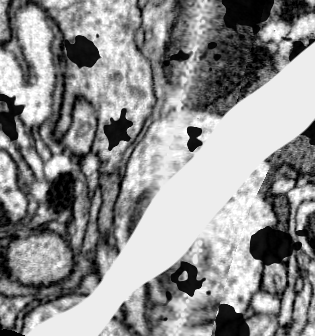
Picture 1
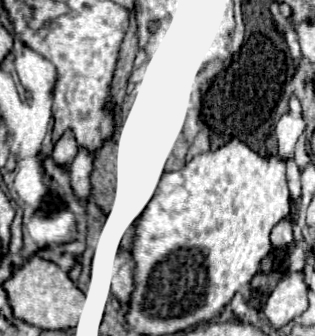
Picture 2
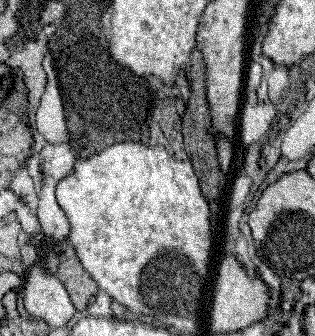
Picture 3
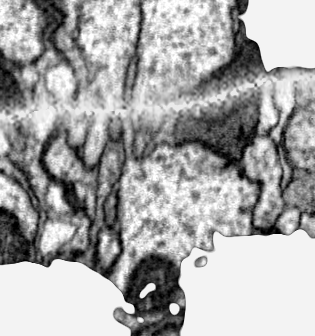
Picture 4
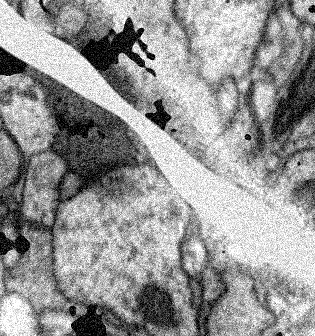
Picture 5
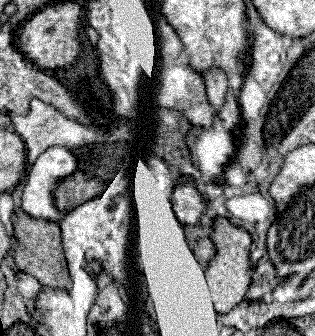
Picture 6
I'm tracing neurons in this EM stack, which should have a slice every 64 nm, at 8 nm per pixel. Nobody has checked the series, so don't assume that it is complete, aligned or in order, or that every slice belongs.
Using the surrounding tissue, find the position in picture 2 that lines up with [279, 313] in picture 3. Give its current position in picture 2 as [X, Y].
[4, 310]

